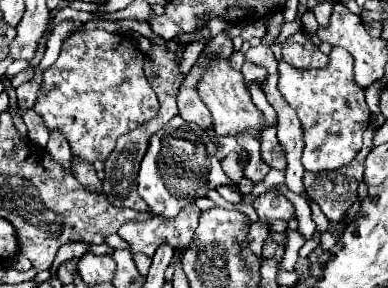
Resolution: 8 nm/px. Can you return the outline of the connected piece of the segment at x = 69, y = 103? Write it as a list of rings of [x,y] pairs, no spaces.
[[[76,32],[64,40],[58,60],[44,72],[34,110],[44,118],[48,130],[62,130],[72,154],[88,162],[104,160],[118,136],[156,116],[158,98],[144,78],[142,62],[144,54],[126,34]]]

